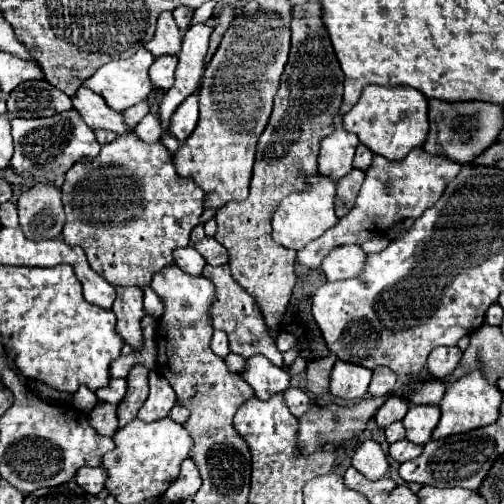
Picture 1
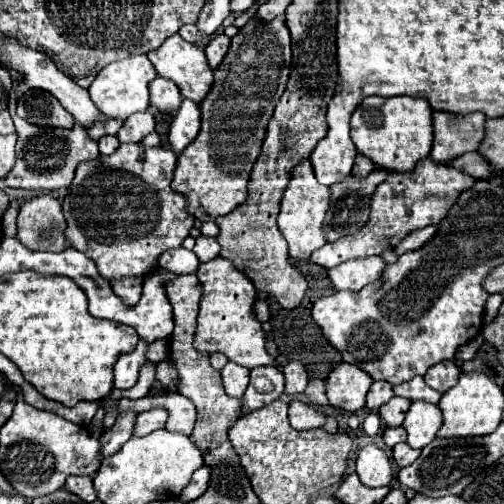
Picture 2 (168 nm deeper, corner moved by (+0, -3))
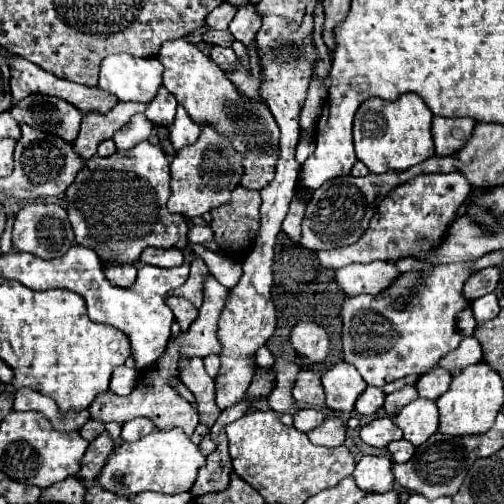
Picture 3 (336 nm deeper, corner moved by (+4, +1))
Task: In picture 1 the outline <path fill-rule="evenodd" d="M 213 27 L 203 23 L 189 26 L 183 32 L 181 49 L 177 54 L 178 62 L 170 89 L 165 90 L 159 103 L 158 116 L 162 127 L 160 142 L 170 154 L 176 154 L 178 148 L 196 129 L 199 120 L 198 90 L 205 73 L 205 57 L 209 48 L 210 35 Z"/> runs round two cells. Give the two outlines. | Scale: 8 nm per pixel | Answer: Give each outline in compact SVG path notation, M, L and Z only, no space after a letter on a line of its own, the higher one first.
M197 23L189 26L186 32L183 32L183 38L181 43L181 49L177 54L178 62L175 70L175 76L173 78L173 84L170 89L165 90L162 100L159 103L158 116L162 127L162 136L160 142L166 147L170 154L176 154L178 148L181 146L181 141L178 140L172 131L170 131L170 120L174 111L181 106L182 102L185 102L189 95L197 94L199 87L201 86L202 79L205 73L205 57L209 48L210 35L212 34L213 27L208 27L203 23Z
M198 93L189 95L185 102L178 106L170 120L170 131L183 143L192 131L196 129L199 120L199 98Z

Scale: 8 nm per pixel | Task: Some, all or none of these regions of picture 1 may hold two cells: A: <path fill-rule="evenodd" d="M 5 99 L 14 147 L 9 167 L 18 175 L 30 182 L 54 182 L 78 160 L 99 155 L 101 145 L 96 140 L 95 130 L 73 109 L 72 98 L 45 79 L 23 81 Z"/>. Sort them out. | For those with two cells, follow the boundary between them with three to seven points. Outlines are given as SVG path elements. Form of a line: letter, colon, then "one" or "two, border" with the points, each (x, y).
A: two, border (72, 109), (69, 108), (51, 116), (15, 117), (10, 119)

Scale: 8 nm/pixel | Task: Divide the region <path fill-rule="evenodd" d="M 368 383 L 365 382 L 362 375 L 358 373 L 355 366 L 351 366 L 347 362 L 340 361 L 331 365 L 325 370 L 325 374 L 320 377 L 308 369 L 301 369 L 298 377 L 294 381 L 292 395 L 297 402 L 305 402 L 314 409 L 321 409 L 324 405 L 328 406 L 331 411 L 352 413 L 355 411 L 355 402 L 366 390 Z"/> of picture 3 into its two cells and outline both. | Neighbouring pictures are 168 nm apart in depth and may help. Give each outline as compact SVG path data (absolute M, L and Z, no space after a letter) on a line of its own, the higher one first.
M340 361L325 370L321 377L325 392L325 405L331 411L352 413L355 402L366 390L368 383L358 373L355 366Z
M301 369L294 381L292 395L297 402L305 402L314 409L321 409L325 405L325 392L321 377L308 369Z

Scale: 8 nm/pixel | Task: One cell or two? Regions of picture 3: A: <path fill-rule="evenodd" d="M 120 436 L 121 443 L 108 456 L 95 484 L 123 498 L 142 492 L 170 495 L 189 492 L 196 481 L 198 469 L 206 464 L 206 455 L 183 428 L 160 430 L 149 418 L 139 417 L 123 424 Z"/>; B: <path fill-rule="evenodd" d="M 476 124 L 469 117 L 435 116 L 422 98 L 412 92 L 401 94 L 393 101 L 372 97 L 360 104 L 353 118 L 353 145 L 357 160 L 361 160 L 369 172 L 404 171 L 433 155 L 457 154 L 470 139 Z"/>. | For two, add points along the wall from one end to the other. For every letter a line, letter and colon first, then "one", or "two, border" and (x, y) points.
A: two, border (155, 429), (149, 434), (133, 441), (121, 441)
B: two, border (434, 114), (430, 124), (430, 132), (435, 154)

